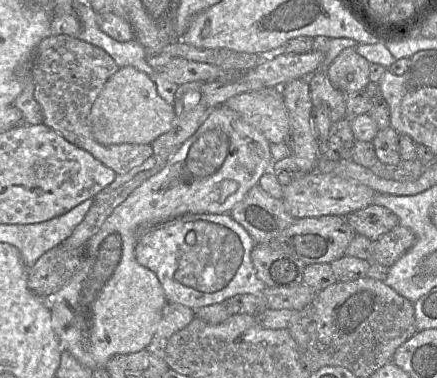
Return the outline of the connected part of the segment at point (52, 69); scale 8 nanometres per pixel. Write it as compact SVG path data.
M66 34L50 35L34 53L35 98L42 107L43 123L67 141L89 152L116 174L122 175L153 155L151 144L122 143L102 145L92 133L89 121L92 106L108 79L120 67L102 48Z

